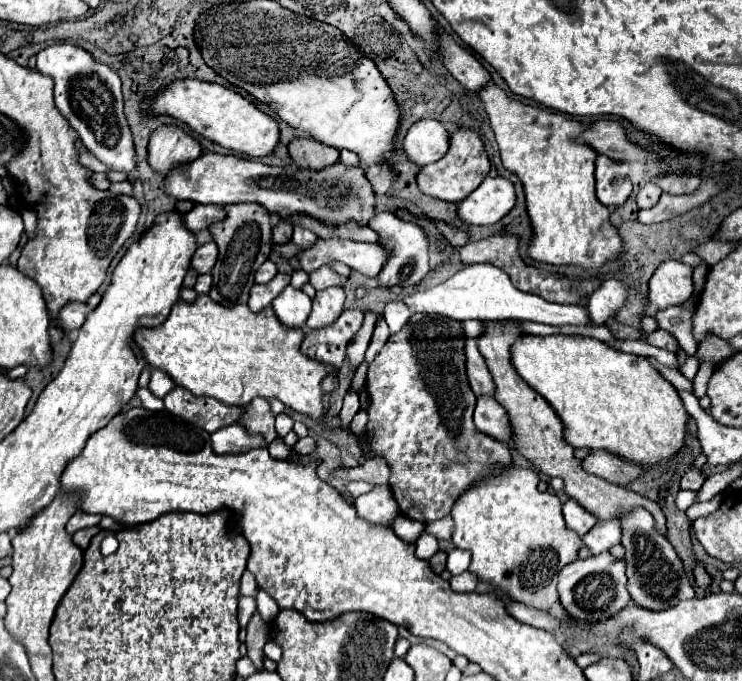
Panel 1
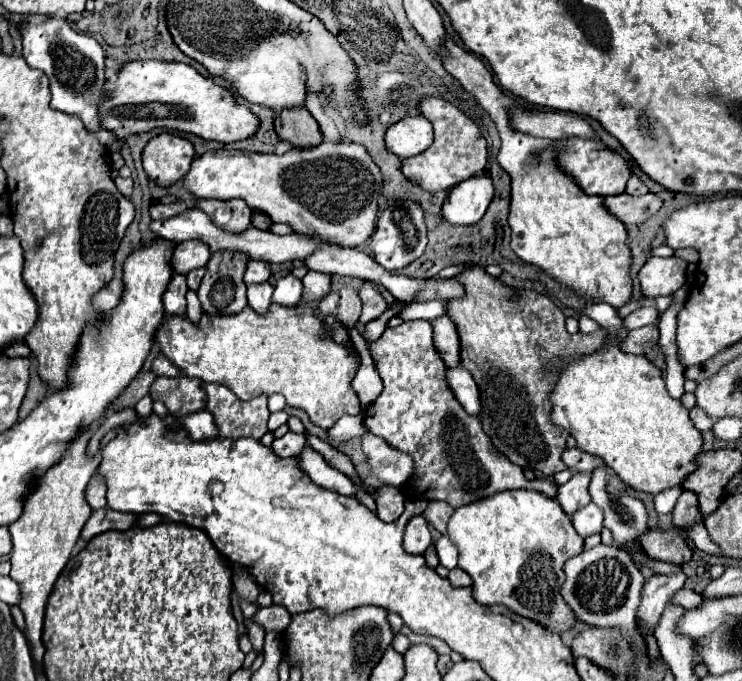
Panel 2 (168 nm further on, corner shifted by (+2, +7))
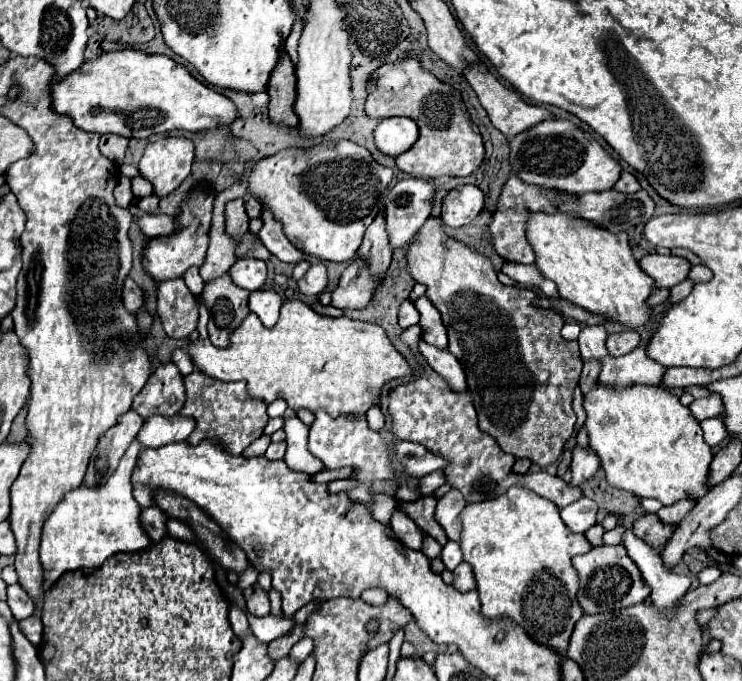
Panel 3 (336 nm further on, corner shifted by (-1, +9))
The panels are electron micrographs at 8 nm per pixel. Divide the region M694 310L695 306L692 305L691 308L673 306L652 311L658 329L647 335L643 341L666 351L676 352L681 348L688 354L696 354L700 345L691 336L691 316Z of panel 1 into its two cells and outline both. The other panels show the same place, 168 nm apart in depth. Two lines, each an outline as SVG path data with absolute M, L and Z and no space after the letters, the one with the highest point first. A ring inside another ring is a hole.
M692 305L691 308L673 306L652 311L658 329L674 335L679 343L679 348L692 355L696 354L698 346L700 346L698 342L695 342L694 336L691 336L691 316L694 314L694 310L695 306Z
M656 329L656 331L647 335L643 341L646 341L648 345L654 345L654 347L671 352L676 352L679 348L679 343L674 335L668 333L668 331L663 331L662 329Z

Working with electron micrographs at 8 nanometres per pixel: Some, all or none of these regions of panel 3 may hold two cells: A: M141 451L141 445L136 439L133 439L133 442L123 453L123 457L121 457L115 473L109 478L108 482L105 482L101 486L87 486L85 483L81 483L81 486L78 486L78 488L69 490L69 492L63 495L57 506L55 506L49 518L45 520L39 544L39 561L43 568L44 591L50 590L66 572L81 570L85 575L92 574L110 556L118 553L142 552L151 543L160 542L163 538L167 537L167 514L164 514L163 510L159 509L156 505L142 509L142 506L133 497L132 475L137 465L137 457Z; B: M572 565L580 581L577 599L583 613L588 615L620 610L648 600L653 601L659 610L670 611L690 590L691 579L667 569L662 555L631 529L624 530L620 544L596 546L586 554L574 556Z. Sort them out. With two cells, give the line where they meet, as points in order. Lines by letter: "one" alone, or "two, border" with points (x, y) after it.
A: two, border (142, 509), (139, 514), (139, 522), (141, 528), (152, 542)
B: two, border (620, 542), (627, 556), (634, 563), (643, 580), (650, 588), (649, 599)

